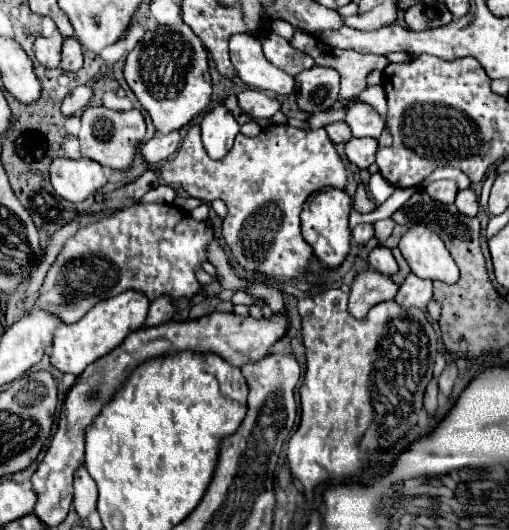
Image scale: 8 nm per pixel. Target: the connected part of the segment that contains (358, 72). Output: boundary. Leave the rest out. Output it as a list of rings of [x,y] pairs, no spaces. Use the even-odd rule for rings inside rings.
[[[295,29],[291,45],[313,57],[317,65],[331,67],[341,75],[341,99],[351,99],[353,95],[359,95],[367,87],[367,73],[373,69],[383,71],[389,65],[383,55],[333,49],[303,29]]]

